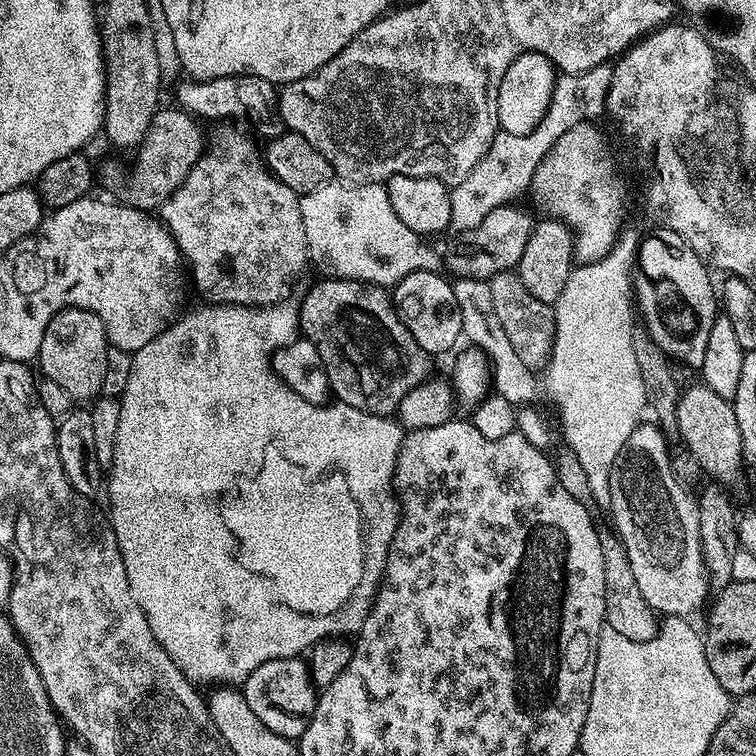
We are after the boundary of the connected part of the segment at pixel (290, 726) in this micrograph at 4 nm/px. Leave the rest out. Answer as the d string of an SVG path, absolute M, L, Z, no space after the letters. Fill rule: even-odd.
M300 658L286 660L267 660L243 677L242 691L246 698L246 704L274 734L284 736L293 742L299 741L300 736L306 730L312 711L316 709L318 699L317 689L314 687L309 673L309 665ZM288 716L304 716L301 720L291 720Z

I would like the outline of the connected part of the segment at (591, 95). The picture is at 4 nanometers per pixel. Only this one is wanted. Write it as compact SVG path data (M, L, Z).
M592 68L591 71L576 76L561 75L554 86L550 106L533 132L526 136L511 136L497 131L496 137L490 142L490 150L486 150L478 166L474 166L474 170L463 182L451 189L451 231L471 234L488 214L519 201L516 199L531 189L538 166L558 140L570 130L605 113L605 96L610 80L611 75L602 68Z

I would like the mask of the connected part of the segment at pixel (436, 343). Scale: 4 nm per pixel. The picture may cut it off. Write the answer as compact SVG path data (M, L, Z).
M439 271L411 272L396 283L390 292L391 307L396 307L395 319L404 324L406 330L410 330L414 342L418 342L418 346L422 346L422 350L426 350L432 358L453 347L452 352L462 340L462 314L456 295L452 284L444 281L440 275Z

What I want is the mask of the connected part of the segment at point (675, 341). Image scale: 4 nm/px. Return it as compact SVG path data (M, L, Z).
M660 236L646 237L640 249L635 249L634 308L639 319L644 319L643 330L665 355L696 370L718 315L718 292L712 289L705 261L687 247Z

